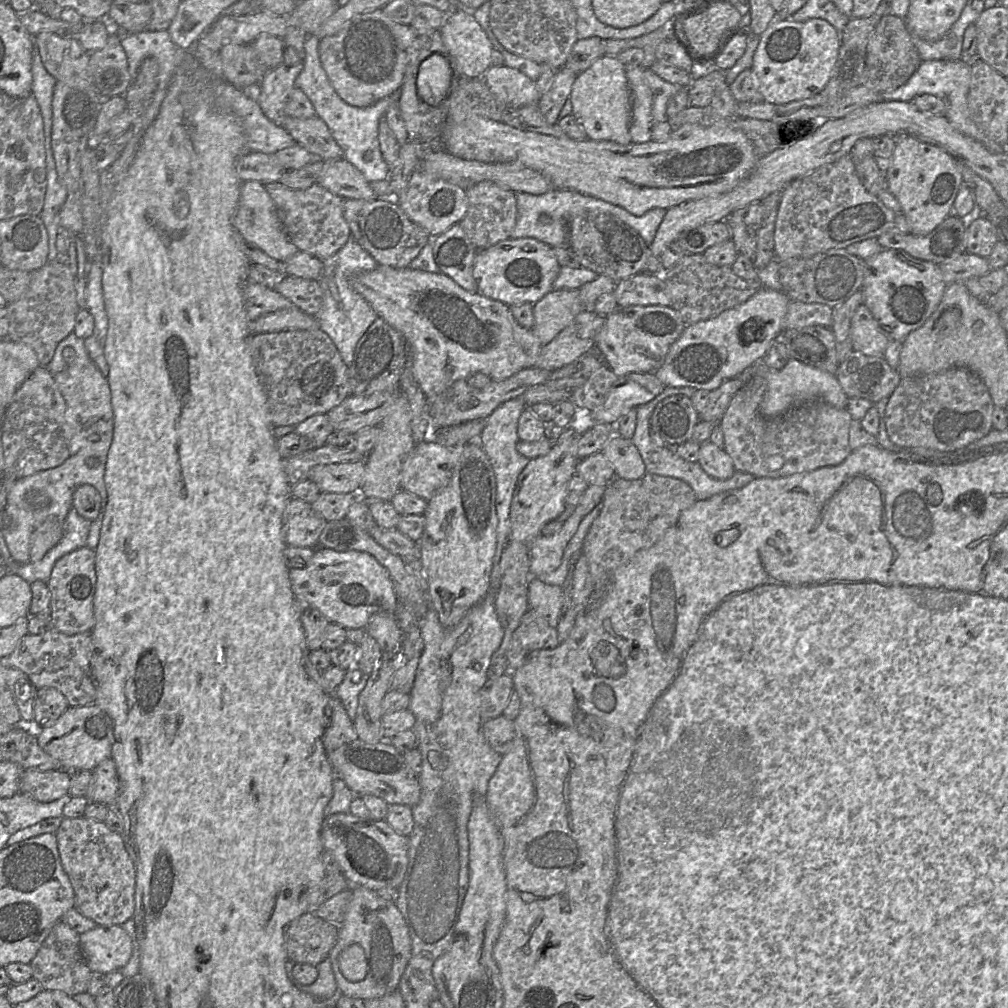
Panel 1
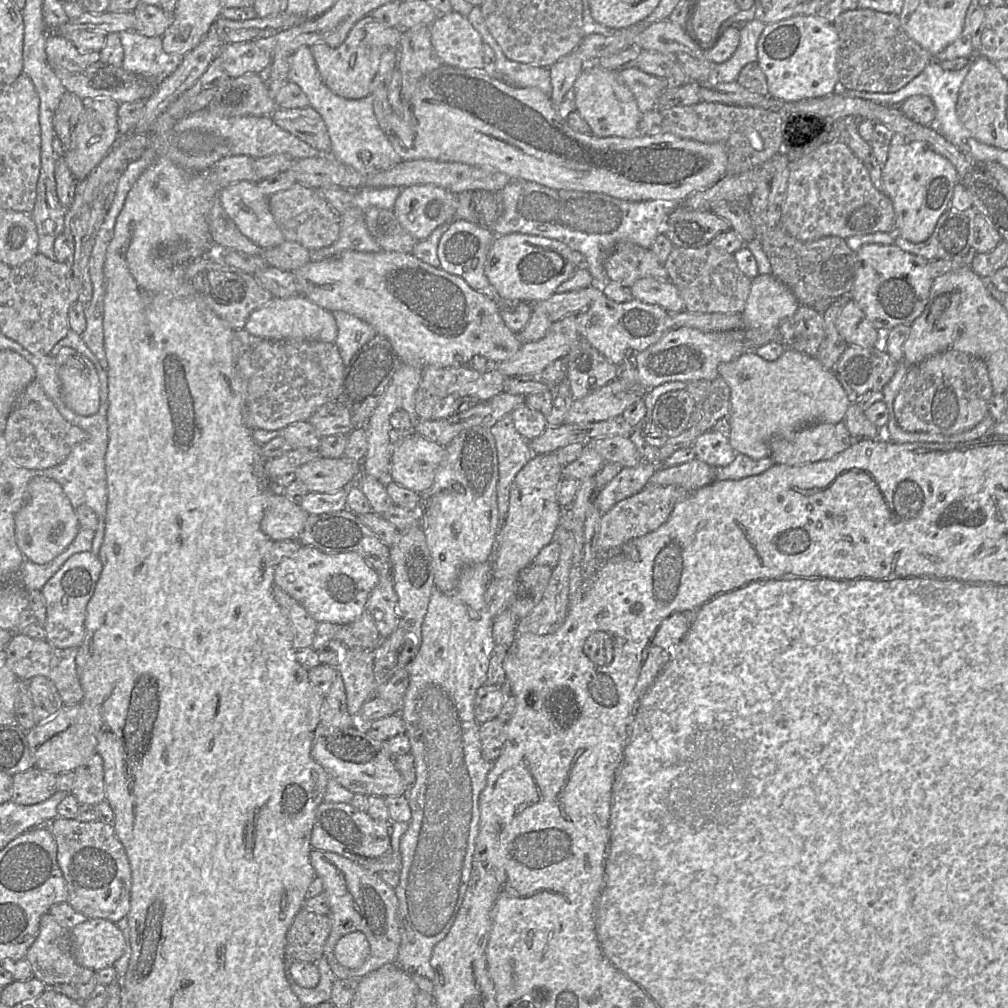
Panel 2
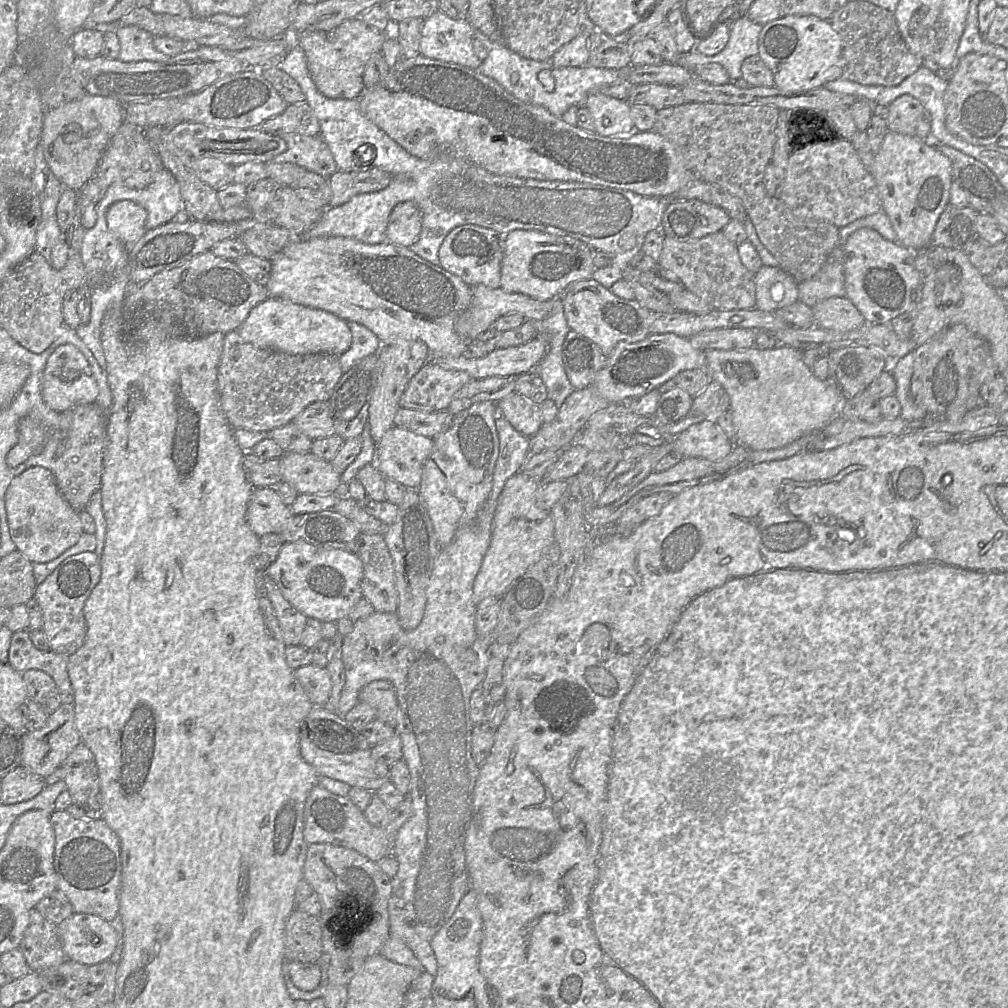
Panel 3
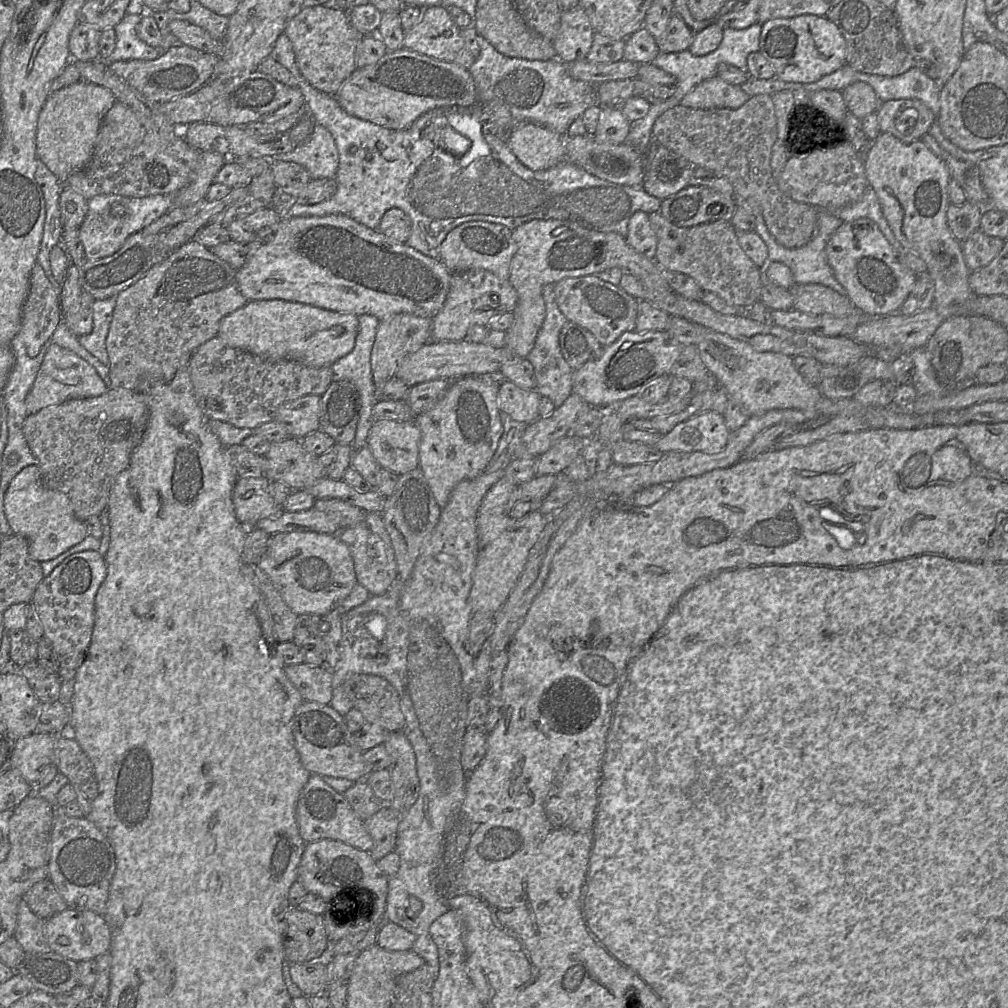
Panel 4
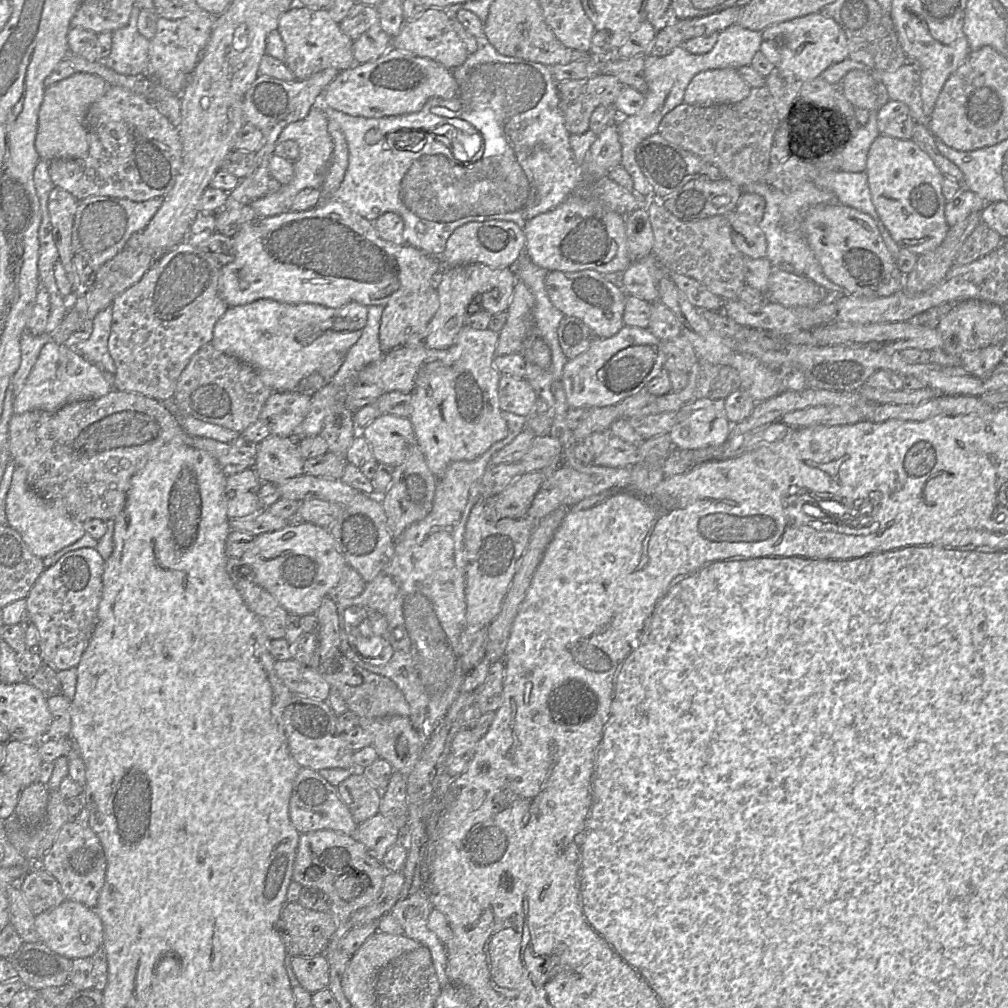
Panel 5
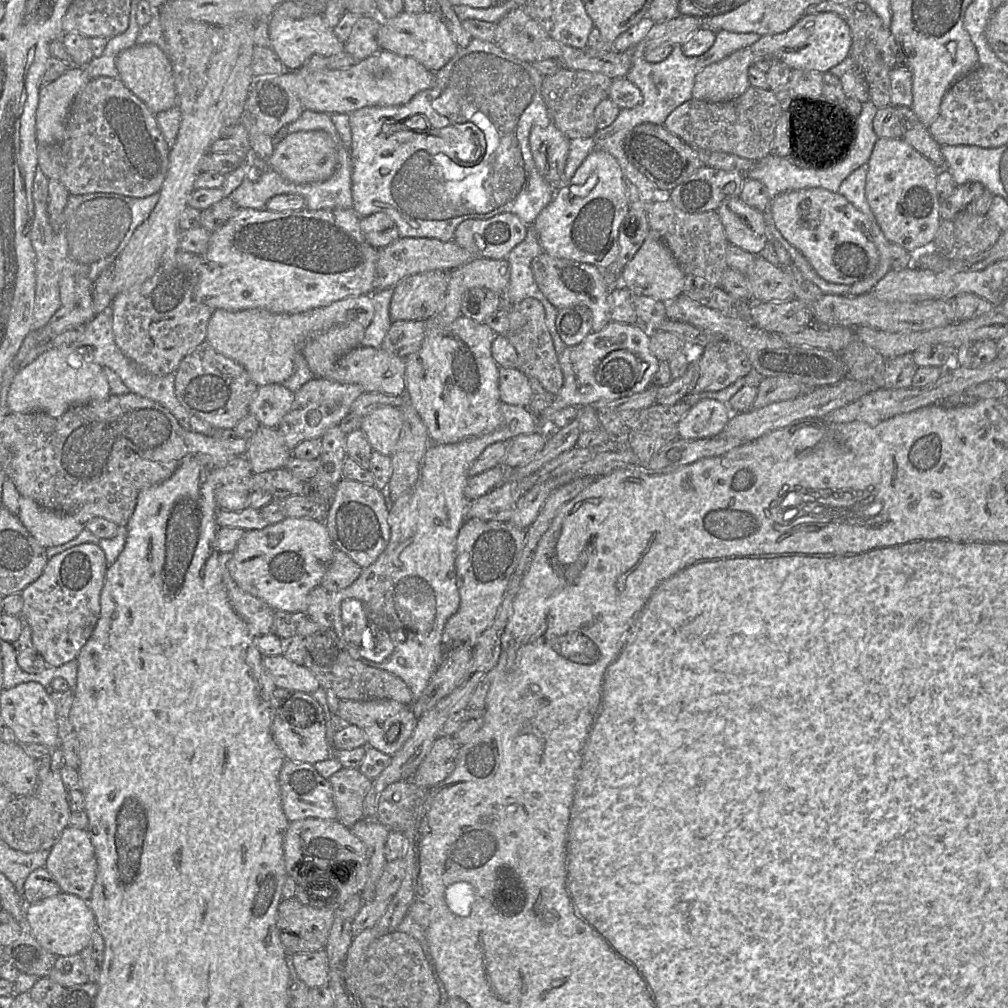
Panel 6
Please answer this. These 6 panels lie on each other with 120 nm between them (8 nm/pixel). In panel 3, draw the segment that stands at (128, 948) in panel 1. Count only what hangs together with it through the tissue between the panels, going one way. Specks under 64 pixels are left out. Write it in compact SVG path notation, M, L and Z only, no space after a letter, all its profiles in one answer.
M73 913L57 925L66 959L86 966L110 959L117 946L117 933L100 916Z

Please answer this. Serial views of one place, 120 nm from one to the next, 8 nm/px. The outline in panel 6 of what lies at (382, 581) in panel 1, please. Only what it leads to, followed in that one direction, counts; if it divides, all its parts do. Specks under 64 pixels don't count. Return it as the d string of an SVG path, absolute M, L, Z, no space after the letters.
M286 517L262 529L246 530L232 551L227 567L240 589L263 600L274 610L306 612L308 594L321 585L334 548L323 520Z

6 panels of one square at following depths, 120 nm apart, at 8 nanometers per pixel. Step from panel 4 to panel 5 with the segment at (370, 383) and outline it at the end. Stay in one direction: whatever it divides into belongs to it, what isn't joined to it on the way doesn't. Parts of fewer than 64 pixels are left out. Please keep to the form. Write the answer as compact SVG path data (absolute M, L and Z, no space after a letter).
M382 305L368 306L367 323L361 337L345 354L338 371L328 382L339 387L343 395L346 389L357 383L357 375L365 366L384 356L379 342L384 308Z

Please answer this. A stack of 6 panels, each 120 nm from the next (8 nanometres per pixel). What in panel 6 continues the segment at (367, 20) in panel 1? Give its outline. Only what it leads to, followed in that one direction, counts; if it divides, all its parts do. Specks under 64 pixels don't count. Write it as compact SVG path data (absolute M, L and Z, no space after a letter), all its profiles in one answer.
M273 12L268 18L268 25L270 47L288 71L299 69L315 54L332 56L344 51L344 43L338 40L333 28L325 22L322 14L292 18L286 13Z

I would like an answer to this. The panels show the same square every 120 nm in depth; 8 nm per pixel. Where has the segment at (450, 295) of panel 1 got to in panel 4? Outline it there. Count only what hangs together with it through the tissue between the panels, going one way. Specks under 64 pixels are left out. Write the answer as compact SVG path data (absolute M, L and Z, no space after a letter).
M342 214L309 217L293 217L290 215L282 216L282 219L277 223L263 228L251 242L246 244L246 247L248 250L246 260L244 265L237 269L236 279L241 294L248 301L282 299L304 303L340 313L351 313L357 316L370 314L377 317L380 321L397 313L408 313L420 317L433 318L441 310L446 300L452 276L452 273L440 259L433 259L405 243L391 240L377 229L370 229Z

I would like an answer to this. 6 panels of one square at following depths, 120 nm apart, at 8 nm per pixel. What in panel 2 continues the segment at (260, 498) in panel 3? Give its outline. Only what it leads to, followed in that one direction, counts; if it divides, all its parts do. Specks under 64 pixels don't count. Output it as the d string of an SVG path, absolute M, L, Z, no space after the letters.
M275 490L269 498L261 527L273 541L297 540L308 516L299 504L288 499L281 490Z

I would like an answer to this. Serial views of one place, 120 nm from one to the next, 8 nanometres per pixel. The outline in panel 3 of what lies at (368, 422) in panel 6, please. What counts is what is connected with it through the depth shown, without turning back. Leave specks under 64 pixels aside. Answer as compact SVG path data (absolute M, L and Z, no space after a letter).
M393 426L375 444L375 465L385 478L401 483L406 488L420 486L424 463L433 449L433 440L410 430Z

